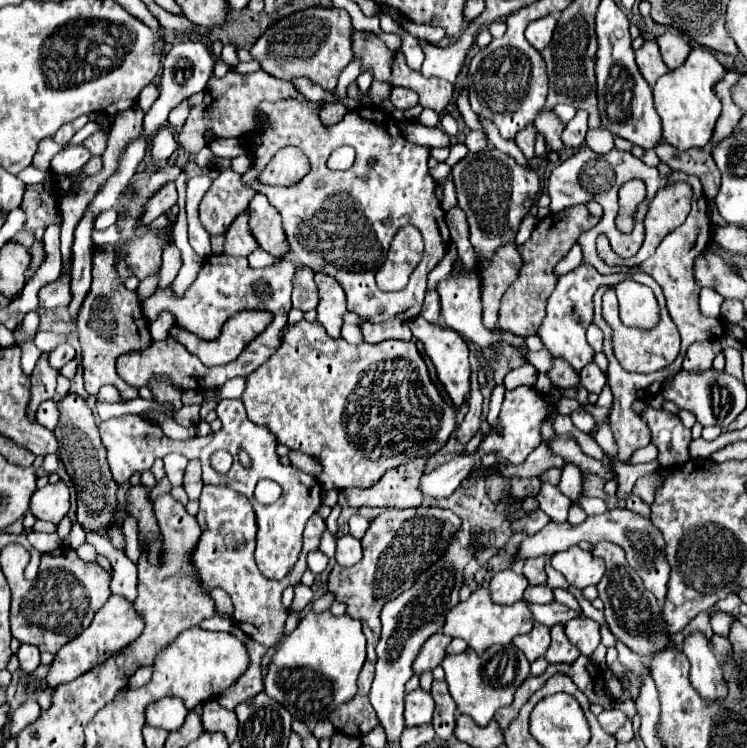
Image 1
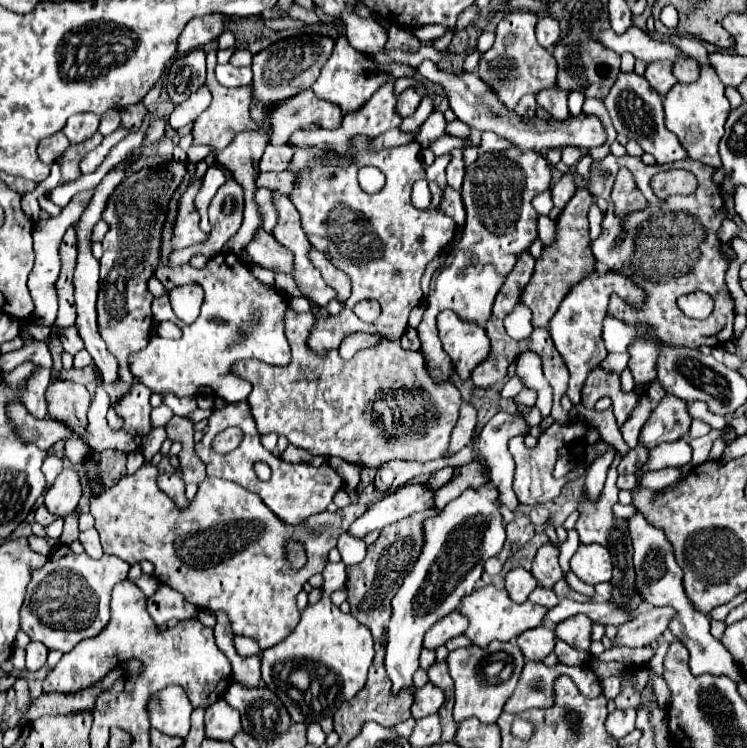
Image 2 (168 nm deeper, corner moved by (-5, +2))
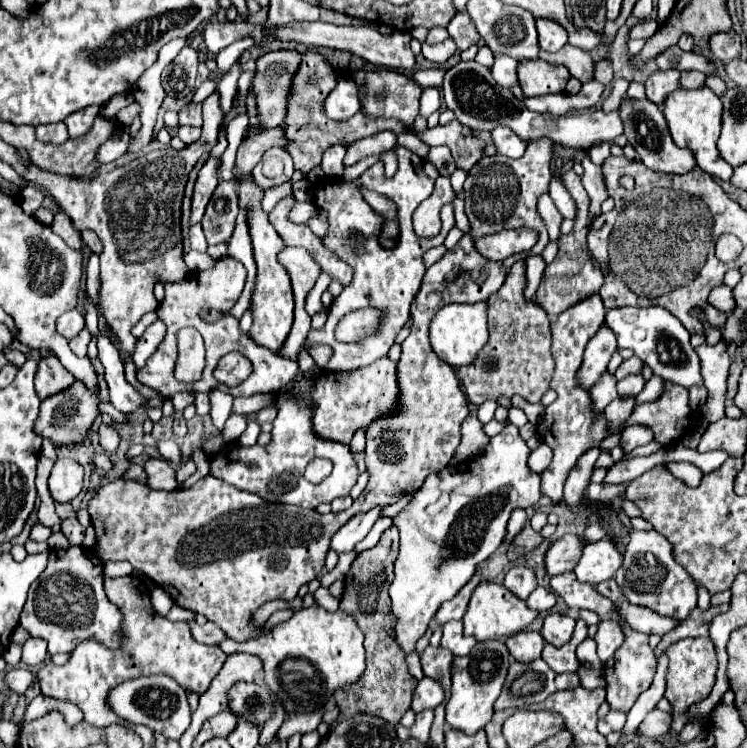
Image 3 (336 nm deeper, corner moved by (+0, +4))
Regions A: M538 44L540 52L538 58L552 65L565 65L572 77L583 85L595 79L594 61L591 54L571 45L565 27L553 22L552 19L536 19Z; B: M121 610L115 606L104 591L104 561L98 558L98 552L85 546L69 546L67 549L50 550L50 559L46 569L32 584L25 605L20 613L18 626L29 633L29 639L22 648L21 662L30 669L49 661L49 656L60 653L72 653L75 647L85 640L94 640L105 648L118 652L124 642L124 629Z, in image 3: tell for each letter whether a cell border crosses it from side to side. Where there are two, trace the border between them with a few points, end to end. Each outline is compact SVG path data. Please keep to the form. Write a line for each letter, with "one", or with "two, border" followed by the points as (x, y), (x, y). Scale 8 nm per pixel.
A: two, border (567, 41), (556, 52), (540, 49)
B: two, border (29, 636), (42, 638), (45, 641), (49, 655)

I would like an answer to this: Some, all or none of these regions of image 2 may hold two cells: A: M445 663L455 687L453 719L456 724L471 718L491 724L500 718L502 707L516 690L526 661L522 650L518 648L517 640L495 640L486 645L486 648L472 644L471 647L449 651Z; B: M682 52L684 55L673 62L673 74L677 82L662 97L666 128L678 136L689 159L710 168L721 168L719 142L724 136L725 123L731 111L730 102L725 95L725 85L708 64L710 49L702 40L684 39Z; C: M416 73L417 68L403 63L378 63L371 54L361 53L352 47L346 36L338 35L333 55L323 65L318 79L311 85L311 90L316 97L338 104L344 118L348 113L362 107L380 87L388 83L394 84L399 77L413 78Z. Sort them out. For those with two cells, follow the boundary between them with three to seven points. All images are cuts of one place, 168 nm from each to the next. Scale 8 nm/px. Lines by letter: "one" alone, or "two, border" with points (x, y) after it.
A: one
B: two, border (684, 55), (693, 56), (698, 61), (698, 76), (692, 82), (677, 82)
C: one

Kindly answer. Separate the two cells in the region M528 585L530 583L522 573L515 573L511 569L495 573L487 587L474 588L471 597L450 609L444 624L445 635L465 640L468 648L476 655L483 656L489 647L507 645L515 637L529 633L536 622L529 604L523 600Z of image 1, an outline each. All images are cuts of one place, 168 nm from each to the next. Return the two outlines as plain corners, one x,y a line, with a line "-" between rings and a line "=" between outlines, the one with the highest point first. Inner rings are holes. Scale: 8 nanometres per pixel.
511,569
502,570
493,575
487,588
490,590
492,601
500,605
511,605
523,600
524,591
530,585
522,573
=
479,586
473,589
468,599
460,601
450,609
444,624
445,635
465,640
468,648
476,655
483,656
485,650
493,645
507,645
518,637
531,631
536,622
527,601
521,600
511,605
500,605
492,601
490,590

